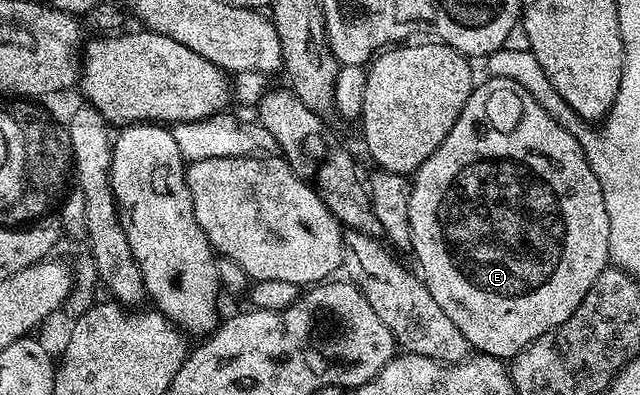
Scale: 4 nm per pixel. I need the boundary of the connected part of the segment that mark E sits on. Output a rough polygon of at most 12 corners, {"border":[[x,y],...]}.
{"border":[[478,82],[412,176],[412,258],[512,360],[610,262],[574,135]]}

